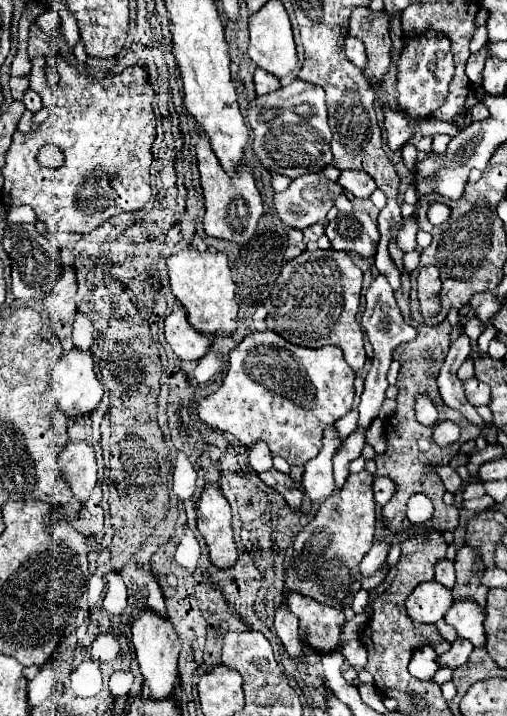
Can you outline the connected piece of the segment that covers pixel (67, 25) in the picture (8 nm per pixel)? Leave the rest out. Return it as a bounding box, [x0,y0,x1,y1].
[57,8,79,52]

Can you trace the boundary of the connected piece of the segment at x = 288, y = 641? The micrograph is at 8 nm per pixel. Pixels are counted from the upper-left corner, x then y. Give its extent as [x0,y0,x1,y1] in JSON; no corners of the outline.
[275,602,303,658]

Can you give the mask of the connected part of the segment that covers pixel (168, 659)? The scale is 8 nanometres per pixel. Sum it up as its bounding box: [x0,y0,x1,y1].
[131,608,179,700]

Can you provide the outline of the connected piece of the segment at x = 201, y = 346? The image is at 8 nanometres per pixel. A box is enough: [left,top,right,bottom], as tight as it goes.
[165,306,211,360]

